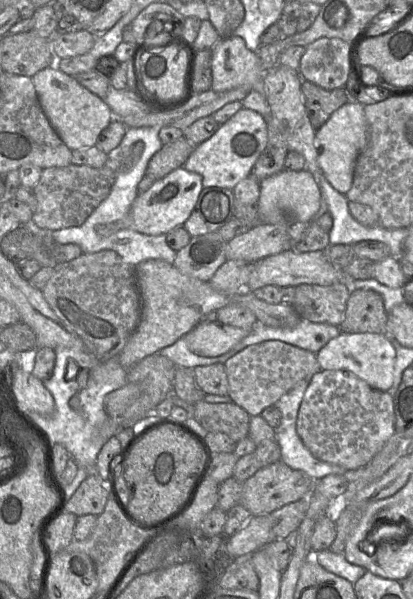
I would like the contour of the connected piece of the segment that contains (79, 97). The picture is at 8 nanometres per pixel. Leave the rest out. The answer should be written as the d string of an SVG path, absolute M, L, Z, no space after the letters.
M56 66L40 70L32 81L42 110L65 145L71 150L94 147L100 133L112 122L109 105Z

